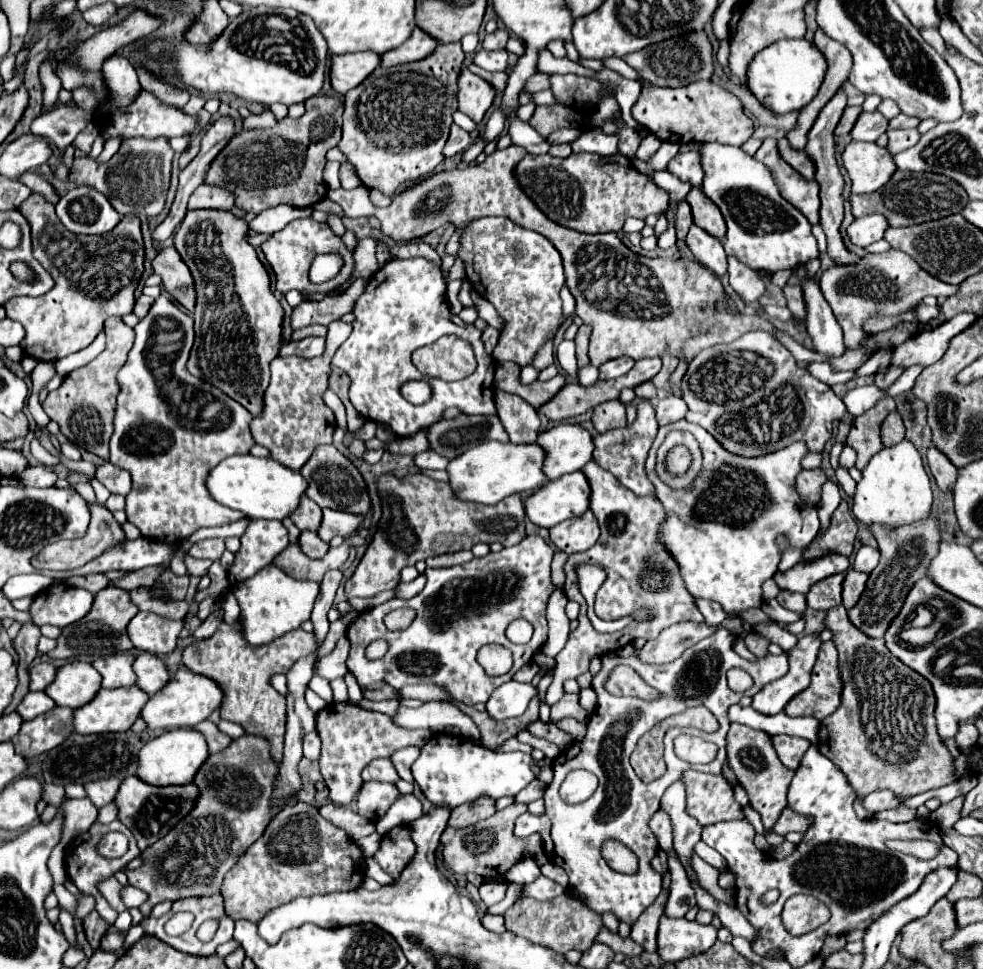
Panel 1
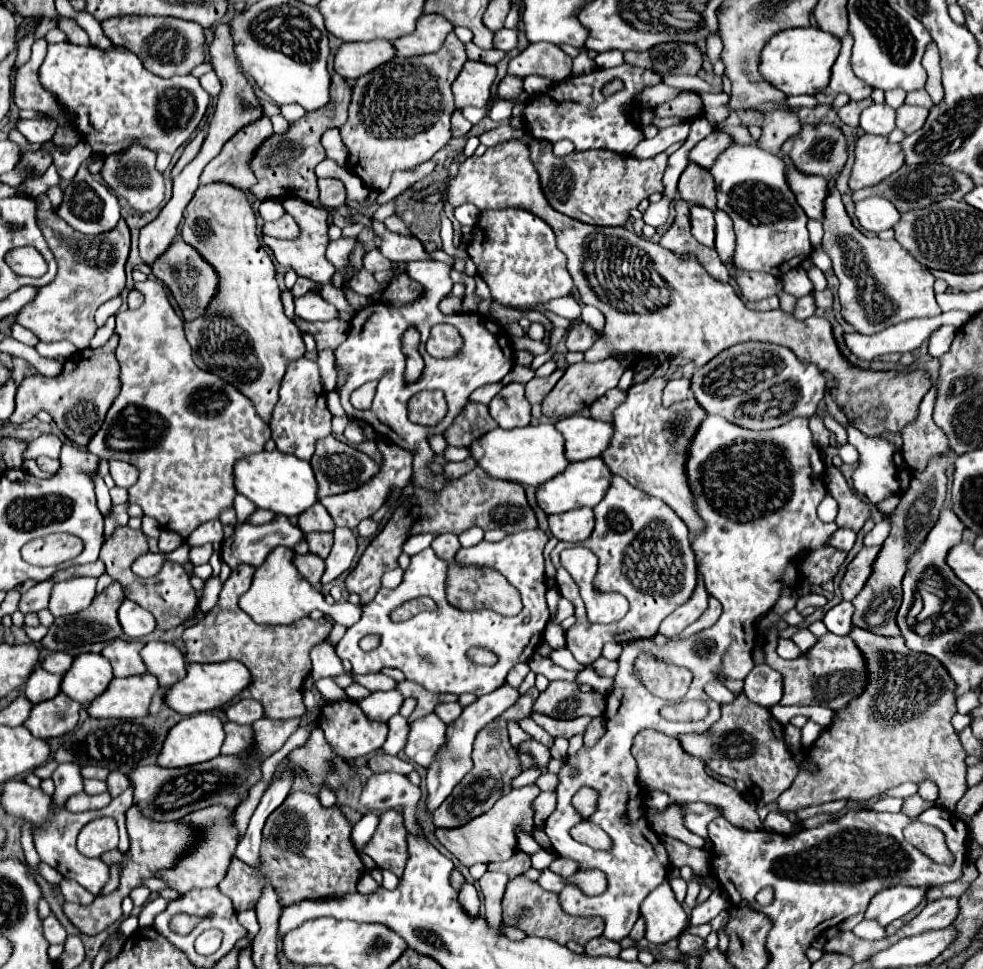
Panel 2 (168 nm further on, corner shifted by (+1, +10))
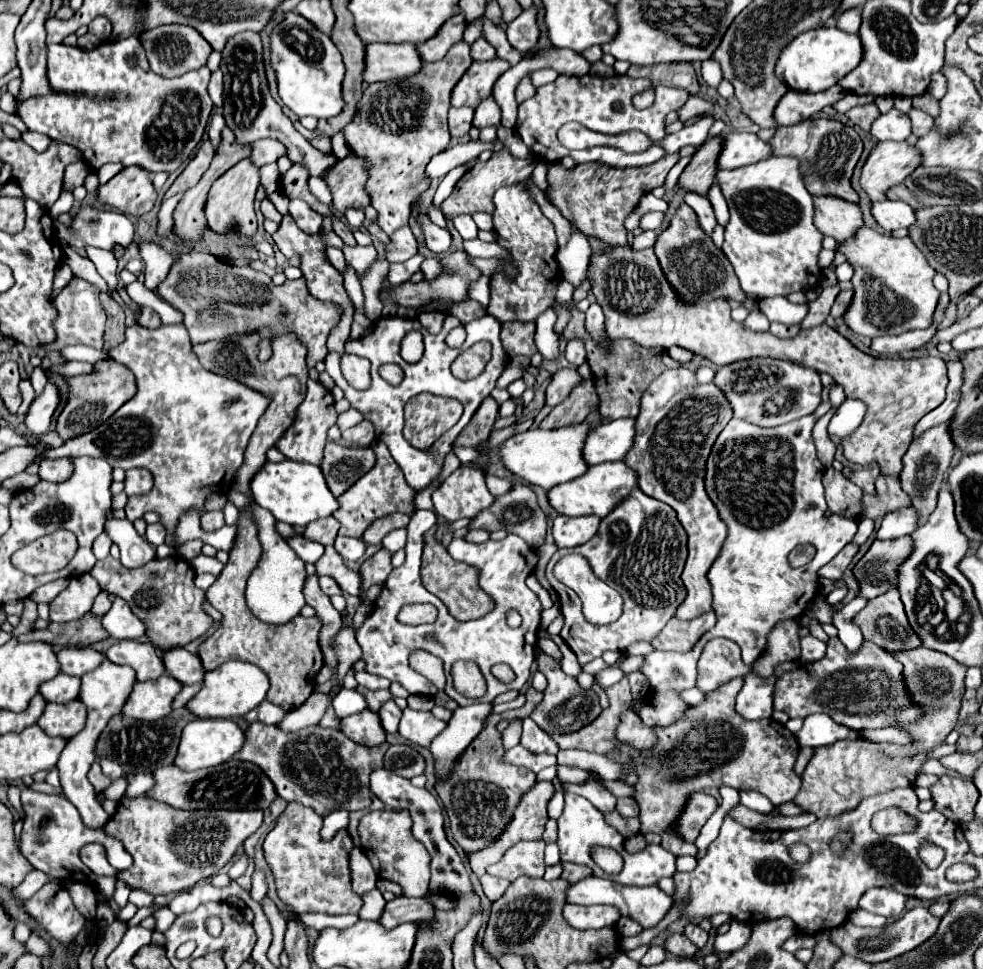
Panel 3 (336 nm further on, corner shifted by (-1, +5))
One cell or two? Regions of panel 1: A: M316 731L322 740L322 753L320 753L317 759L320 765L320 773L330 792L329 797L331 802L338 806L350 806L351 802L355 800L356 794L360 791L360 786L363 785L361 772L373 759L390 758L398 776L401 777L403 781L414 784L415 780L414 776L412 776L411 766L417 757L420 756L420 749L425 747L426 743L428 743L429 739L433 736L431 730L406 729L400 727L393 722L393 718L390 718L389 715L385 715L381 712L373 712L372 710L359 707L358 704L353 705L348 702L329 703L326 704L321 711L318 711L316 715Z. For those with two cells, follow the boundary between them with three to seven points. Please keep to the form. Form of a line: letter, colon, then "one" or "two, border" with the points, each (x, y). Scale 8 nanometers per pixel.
A: two, border (419, 749), (412, 745), (405, 746), (396, 750), (389, 757)

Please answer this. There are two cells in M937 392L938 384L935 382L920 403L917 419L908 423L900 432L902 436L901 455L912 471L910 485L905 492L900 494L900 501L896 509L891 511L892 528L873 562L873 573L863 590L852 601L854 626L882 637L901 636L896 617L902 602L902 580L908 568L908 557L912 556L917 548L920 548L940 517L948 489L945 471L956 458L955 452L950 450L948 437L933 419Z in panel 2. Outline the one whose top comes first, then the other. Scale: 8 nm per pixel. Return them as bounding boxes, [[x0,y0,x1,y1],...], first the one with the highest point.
[[900,382,950,472],[852,450,955,637]]

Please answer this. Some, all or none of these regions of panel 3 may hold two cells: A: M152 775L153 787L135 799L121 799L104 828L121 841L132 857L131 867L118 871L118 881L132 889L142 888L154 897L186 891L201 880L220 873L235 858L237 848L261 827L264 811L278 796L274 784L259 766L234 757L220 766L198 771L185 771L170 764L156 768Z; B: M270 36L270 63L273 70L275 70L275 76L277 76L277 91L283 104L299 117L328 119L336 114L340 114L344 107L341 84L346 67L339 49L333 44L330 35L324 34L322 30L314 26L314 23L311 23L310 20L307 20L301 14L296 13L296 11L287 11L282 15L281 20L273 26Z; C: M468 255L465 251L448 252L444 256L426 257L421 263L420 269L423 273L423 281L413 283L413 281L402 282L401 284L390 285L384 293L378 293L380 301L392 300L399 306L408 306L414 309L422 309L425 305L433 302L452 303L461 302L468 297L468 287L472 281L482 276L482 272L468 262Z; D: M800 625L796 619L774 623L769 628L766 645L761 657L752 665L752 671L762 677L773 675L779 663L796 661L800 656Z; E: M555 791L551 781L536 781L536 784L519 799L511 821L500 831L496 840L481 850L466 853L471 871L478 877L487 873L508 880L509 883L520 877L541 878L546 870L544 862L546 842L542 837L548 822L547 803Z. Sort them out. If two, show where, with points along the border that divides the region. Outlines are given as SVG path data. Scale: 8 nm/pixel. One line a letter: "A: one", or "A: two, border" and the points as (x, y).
A: two, border (143, 796), (162, 801), (176, 809), (189, 811), (203, 808), (261, 809), (263, 811)
B: one
C: two, border (443, 256), (441, 259), (442, 272), (434, 280), (423, 281)
D: one
E: two, border (541, 839), (518, 841), (497, 861), (490, 865), (485, 870), (486, 872)

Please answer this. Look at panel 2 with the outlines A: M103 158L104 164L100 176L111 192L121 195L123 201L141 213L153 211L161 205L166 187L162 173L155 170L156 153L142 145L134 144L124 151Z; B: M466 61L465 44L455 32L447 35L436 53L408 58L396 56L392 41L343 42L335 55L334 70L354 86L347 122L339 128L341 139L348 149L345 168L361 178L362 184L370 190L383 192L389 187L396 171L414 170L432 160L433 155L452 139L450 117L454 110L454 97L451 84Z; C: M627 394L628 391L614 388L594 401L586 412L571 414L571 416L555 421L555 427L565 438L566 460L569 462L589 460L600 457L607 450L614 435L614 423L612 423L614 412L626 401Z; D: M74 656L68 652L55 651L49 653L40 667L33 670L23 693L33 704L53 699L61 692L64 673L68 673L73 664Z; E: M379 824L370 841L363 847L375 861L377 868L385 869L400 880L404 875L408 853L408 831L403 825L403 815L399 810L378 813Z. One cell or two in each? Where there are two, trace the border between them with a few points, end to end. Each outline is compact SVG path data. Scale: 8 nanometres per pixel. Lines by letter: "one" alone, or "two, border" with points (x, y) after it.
A: one
B: two, border (395, 55), (391, 60), (369, 72), (363, 73), (352, 82)
C: two, border (586, 412), (593, 418), (611, 422)
D: two, border (40, 666), (50, 672), (62, 675)
E: one

